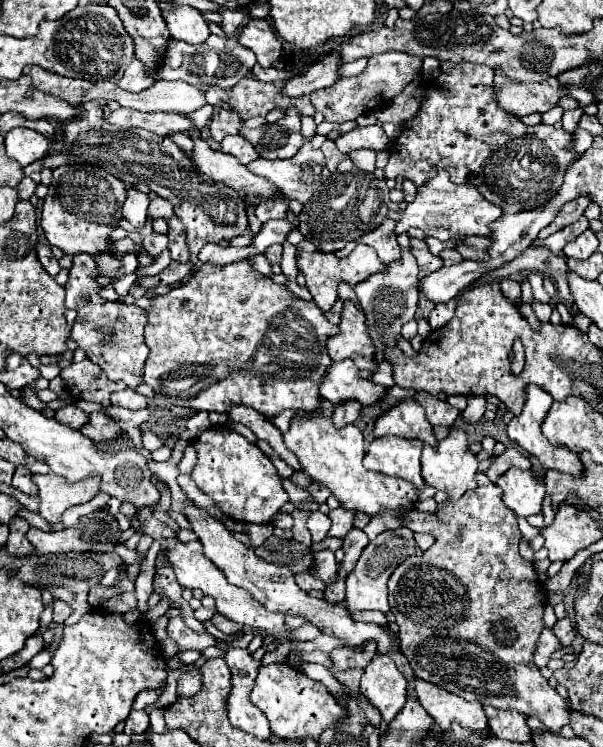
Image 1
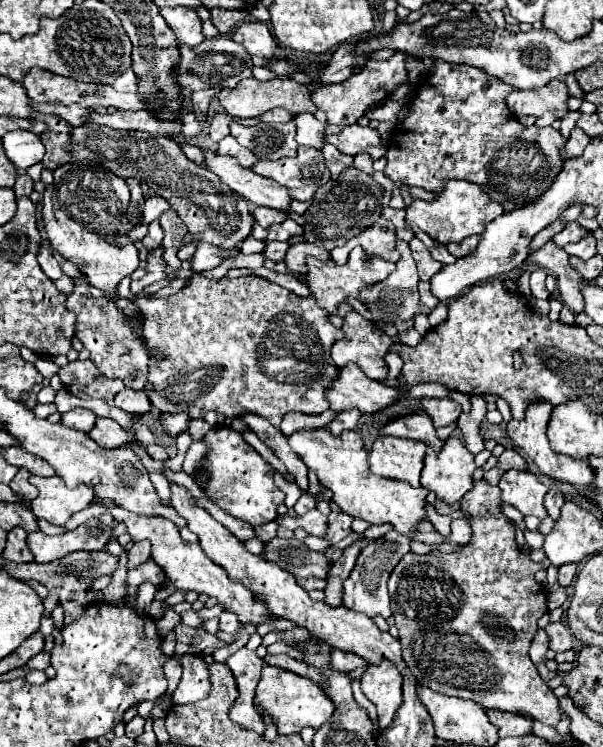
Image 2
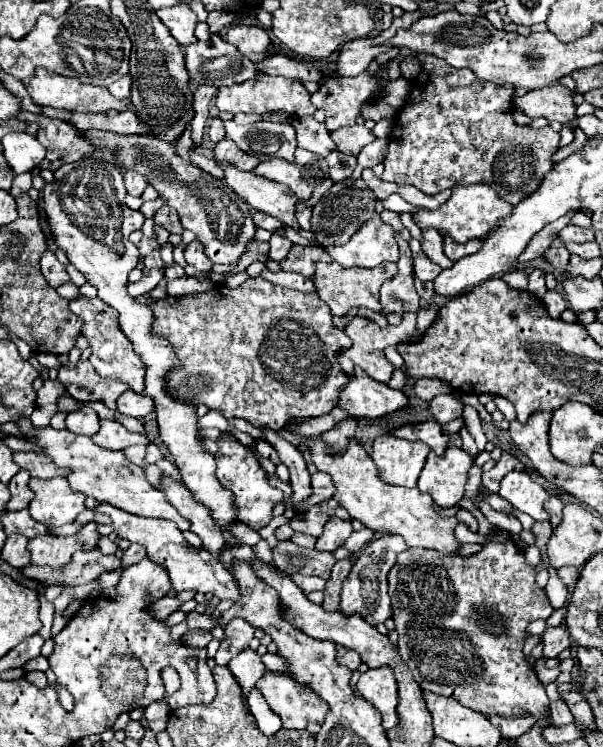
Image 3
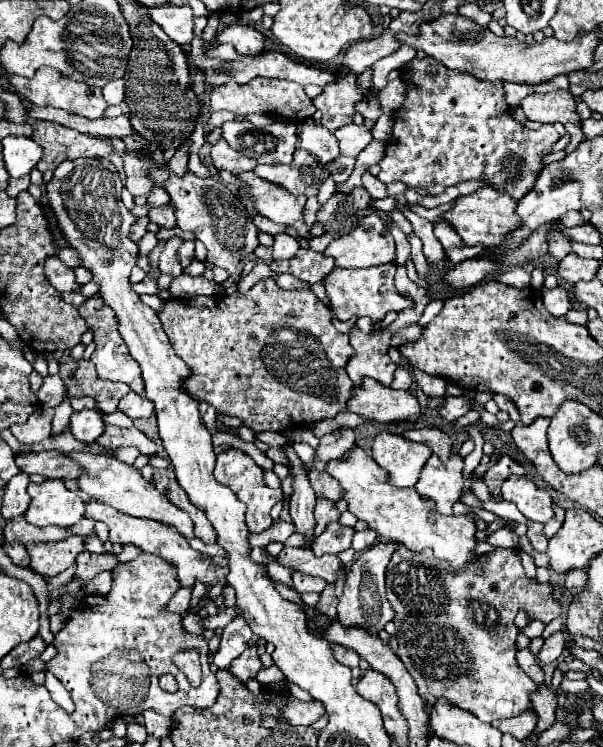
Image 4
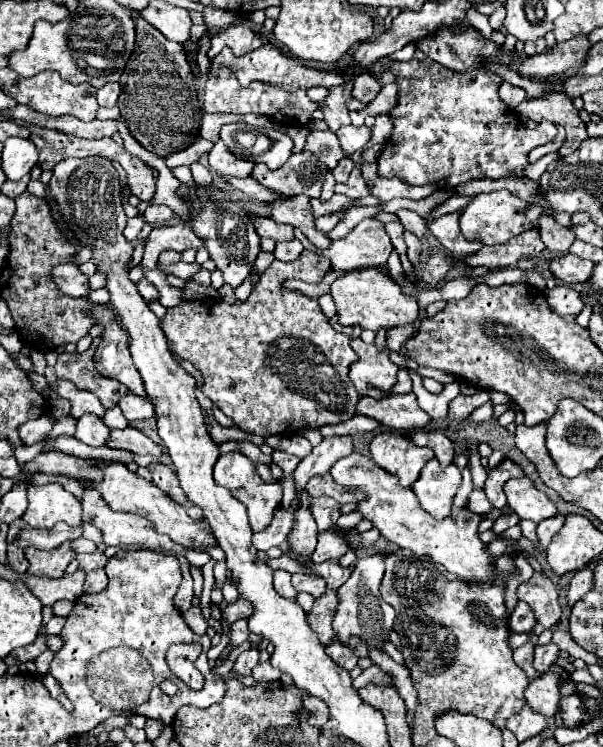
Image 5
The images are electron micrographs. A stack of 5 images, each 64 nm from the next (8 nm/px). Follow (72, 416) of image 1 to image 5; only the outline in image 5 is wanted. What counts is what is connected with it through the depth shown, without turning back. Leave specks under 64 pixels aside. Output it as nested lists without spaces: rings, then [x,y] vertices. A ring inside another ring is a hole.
[[[84,414],[82,418],[76,420],[74,438],[78,438],[84,444],[104,446],[104,442],[108,440],[108,434],[110,434],[110,428],[102,422],[102,418],[94,414]]]

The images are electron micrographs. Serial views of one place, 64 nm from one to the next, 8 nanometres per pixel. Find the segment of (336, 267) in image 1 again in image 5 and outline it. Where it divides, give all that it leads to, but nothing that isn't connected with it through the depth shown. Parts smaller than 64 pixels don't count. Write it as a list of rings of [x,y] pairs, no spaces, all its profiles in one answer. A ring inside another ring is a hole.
[[[366,268],[366,270],[352,270],[344,276],[336,278],[330,286],[330,294],[336,304],[336,314],[340,324],[354,326],[362,324],[362,328],[378,330],[378,328],[394,328],[414,322],[418,316],[418,304],[414,298],[402,294],[400,286],[390,278],[386,270]]]

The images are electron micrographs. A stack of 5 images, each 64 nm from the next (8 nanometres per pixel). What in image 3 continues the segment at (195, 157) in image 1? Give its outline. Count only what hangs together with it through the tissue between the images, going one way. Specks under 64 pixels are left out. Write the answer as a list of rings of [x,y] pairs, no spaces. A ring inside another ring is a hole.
[[[218,162],[218,166],[224,170],[224,182],[252,208],[278,218],[282,224],[292,226],[294,230],[300,228],[294,218],[294,214],[296,214],[294,206],[296,206],[298,198],[286,186],[282,186],[274,180],[266,180],[254,172],[238,170],[230,164]]]

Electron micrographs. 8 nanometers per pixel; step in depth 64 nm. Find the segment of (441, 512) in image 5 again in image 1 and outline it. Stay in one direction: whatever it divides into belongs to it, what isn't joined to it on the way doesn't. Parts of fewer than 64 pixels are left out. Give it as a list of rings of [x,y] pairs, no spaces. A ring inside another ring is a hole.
[[[450,428],[450,434],[444,440],[440,440],[438,446],[424,446],[422,450],[422,478],[428,486],[448,492],[450,498],[460,498],[466,490],[472,490],[476,486],[476,472],[478,460],[470,452],[468,432],[464,428]]]

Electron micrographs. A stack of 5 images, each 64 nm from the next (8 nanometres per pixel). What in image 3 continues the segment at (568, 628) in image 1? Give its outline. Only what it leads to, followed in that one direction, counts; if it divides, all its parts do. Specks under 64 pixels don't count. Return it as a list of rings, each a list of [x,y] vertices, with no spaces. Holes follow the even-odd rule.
[[[548,626],[546,632],[542,634],[544,642],[544,656],[546,658],[556,658],[562,650],[570,648],[570,634],[564,626]]]

